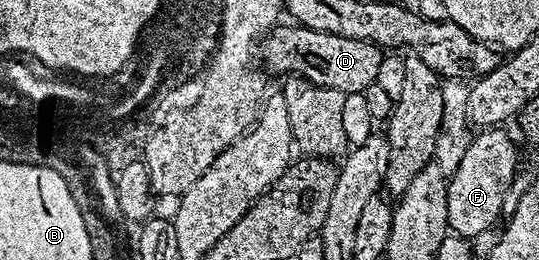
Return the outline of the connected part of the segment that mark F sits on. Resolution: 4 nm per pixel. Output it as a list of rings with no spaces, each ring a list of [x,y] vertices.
[[[495,126],[479,131],[465,145],[462,157],[457,157],[448,176],[448,228],[455,236],[473,238],[486,232],[502,216],[504,190],[513,181],[520,168],[518,152],[510,136],[501,127]]]

